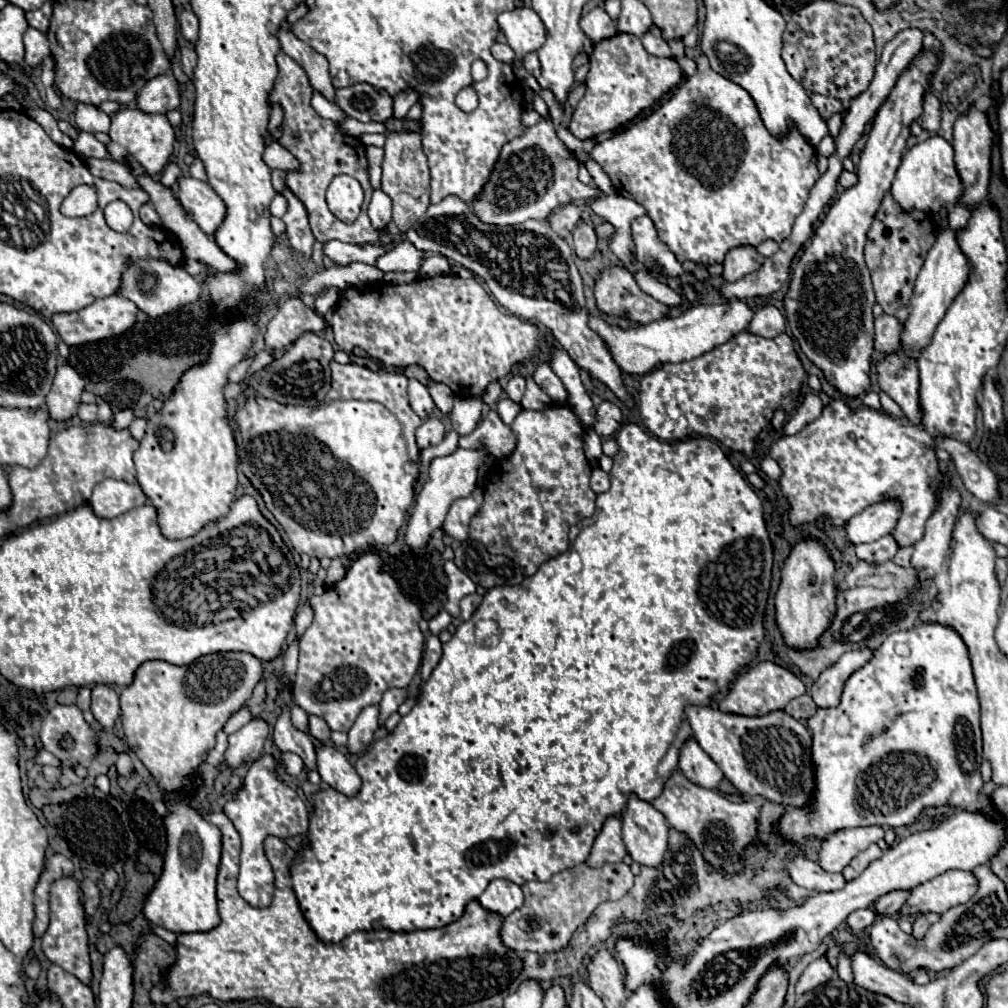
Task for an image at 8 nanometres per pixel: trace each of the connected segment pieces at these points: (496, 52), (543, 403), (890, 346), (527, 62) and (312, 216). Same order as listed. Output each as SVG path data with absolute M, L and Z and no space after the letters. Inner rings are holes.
M495 42L491 46L491 54L495 56L495 60L505 62L505 64L513 64L513 58L515 58L515 54L511 52L511 48L507 44L501 44L501 42Z
M531 378L526 379L526 390L521 400L523 409L543 410L551 404L551 398Z
M881 314L875 318L875 350L883 354L891 354L901 344L901 328L903 324L889 314Z
M535 52L525 56L523 66L525 66L525 70L527 70L529 74L533 74L535 78L537 78L537 76L539 76L539 72L541 72L541 64L539 64L539 58L537 58L537 54L535 54Z
M279 52L277 64L279 64L279 76L277 76L273 92L271 92L271 102L279 102L283 106L283 112L285 112L281 146L287 148L301 162L299 172L287 172L287 186L305 204L305 208L309 212L309 224L311 224L315 240L321 244L325 244L327 240L339 240L339 242L349 242L349 244L377 244L379 230L375 230L371 226L371 222L367 218L367 210L365 210L369 200L371 200L371 192L373 192L373 188L369 184L369 164L365 158L365 146L359 142L359 138L345 136L337 128L335 122L323 120L313 110L309 100L311 100L315 90L311 88L307 74L303 72L303 68L295 60L291 60L285 52ZM337 174L355 176L355 180L363 186L363 192L365 192L363 210L357 216L357 220L351 224L345 224L339 218L335 218L325 204L325 190Z

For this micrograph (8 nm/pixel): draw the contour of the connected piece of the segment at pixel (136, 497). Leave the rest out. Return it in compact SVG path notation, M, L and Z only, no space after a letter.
M107 478L93 488L93 496L89 504L101 518L115 518L123 512L129 512L137 506L143 506L147 496L137 484L129 484L123 480Z

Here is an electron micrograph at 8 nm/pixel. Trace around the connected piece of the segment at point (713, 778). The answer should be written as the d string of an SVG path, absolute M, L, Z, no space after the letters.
M695 740L685 742L685 746L681 748L679 770L693 784L699 784L701 788L707 788L707 790L717 790L719 782L723 780L721 768L703 752L703 748Z

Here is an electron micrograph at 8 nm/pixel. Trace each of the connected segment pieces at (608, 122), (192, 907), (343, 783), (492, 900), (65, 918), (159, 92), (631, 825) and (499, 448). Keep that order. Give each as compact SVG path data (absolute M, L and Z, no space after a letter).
M615 34L607 40L599 40L589 56L589 74L585 80L587 92L573 112L569 132L579 140L587 140L601 132L617 130L631 122L641 110L661 100L661 96L675 88L681 80L683 72L679 64L673 58L651 56L637 36Z
M171 802L167 808L167 854L163 874L149 894L143 914L147 922L163 926L175 934L209 932L219 924L215 878L221 860L221 832L213 824L205 822L201 812L193 810L185 802Z
M317 744L317 770L331 788L343 792L345 796L355 796L361 788L361 778L349 764L349 760L333 746Z
M491 880L487 890L477 900L489 912L509 916L513 910L523 906L523 892L521 892L521 886L509 880Z
M61 878L53 882L49 904L51 904L51 922L49 922L45 936L41 938L41 950L53 964L77 976L83 984L91 984L93 972L91 972L91 960L89 960L89 950L87 950L85 908L83 908L83 892L79 888L79 882L69 880L69 878Z
M173 74L157 76L149 80L137 96L137 108L141 112L159 112L165 114L169 110L179 108L179 82Z
M629 796L623 814L623 842L633 862L641 866L659 866L667 852L669 826L665 816L649 802Z
M491 410L469 436L459 438L461 448L487 448L493 456L511 454L515 442L513 430L501 422L495 410Z

